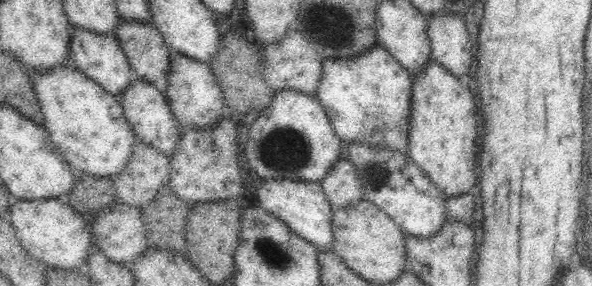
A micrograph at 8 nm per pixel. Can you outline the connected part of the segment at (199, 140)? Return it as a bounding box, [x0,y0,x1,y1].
[168,116,242,209]

